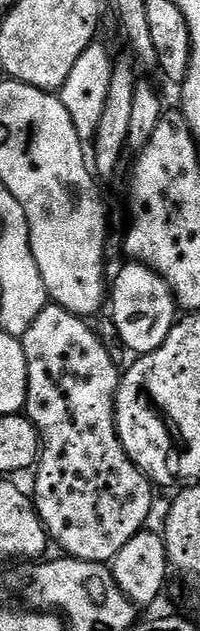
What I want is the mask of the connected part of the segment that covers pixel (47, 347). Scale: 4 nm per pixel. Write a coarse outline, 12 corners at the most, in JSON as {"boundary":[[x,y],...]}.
{"boundary":[[48,304],[21,346],[31,496],[67,557],[112,563],[154,486],[117,434],[122,374]]}

